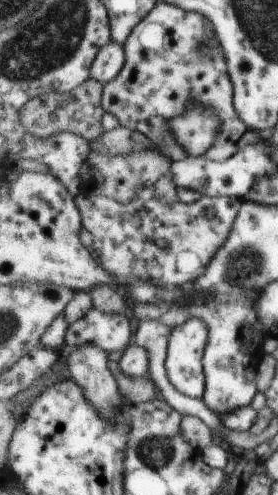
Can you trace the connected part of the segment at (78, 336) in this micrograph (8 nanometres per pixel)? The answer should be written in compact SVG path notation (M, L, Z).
M93 307L84 317L70 324L66 336L66 350L73 350L83 347L85 344L93 343L108 353L115 352L115 350L124 352L129 346L131 338L133 338L131 322L125 318L125 315L103 312L101 309Z

